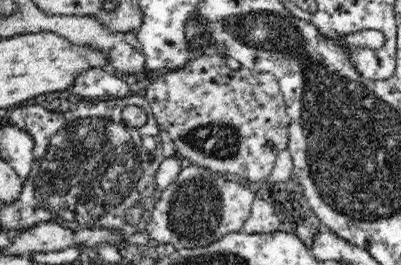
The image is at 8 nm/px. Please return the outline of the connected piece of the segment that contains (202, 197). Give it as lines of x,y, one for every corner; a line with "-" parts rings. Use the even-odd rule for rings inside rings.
188,165
161,191
145,230
152,242
161,246
172,243
178,248
200,248
232,232
240,232
249,218
254,192
243,182
210,169

